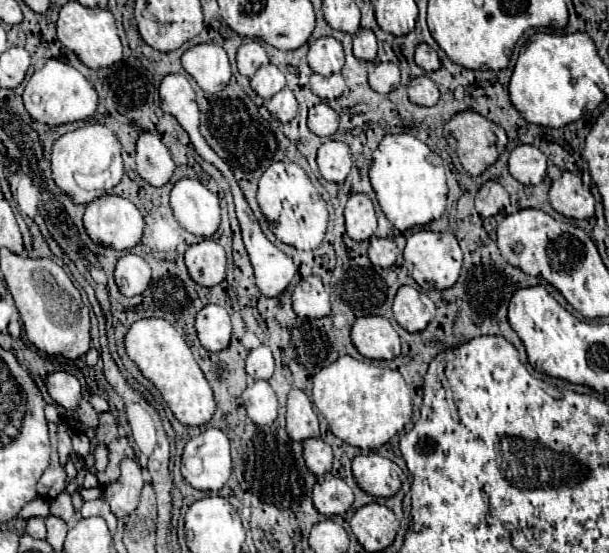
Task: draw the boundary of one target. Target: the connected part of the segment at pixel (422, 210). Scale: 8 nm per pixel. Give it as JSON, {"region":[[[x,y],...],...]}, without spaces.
{"region":[[[386,135],[380,141],[370,167],[370,183],[376,191],[380,209],[384,211],[388,221],[400,231],[440,219],[446,211],[448,187],[442,159],[414,135]]]}

